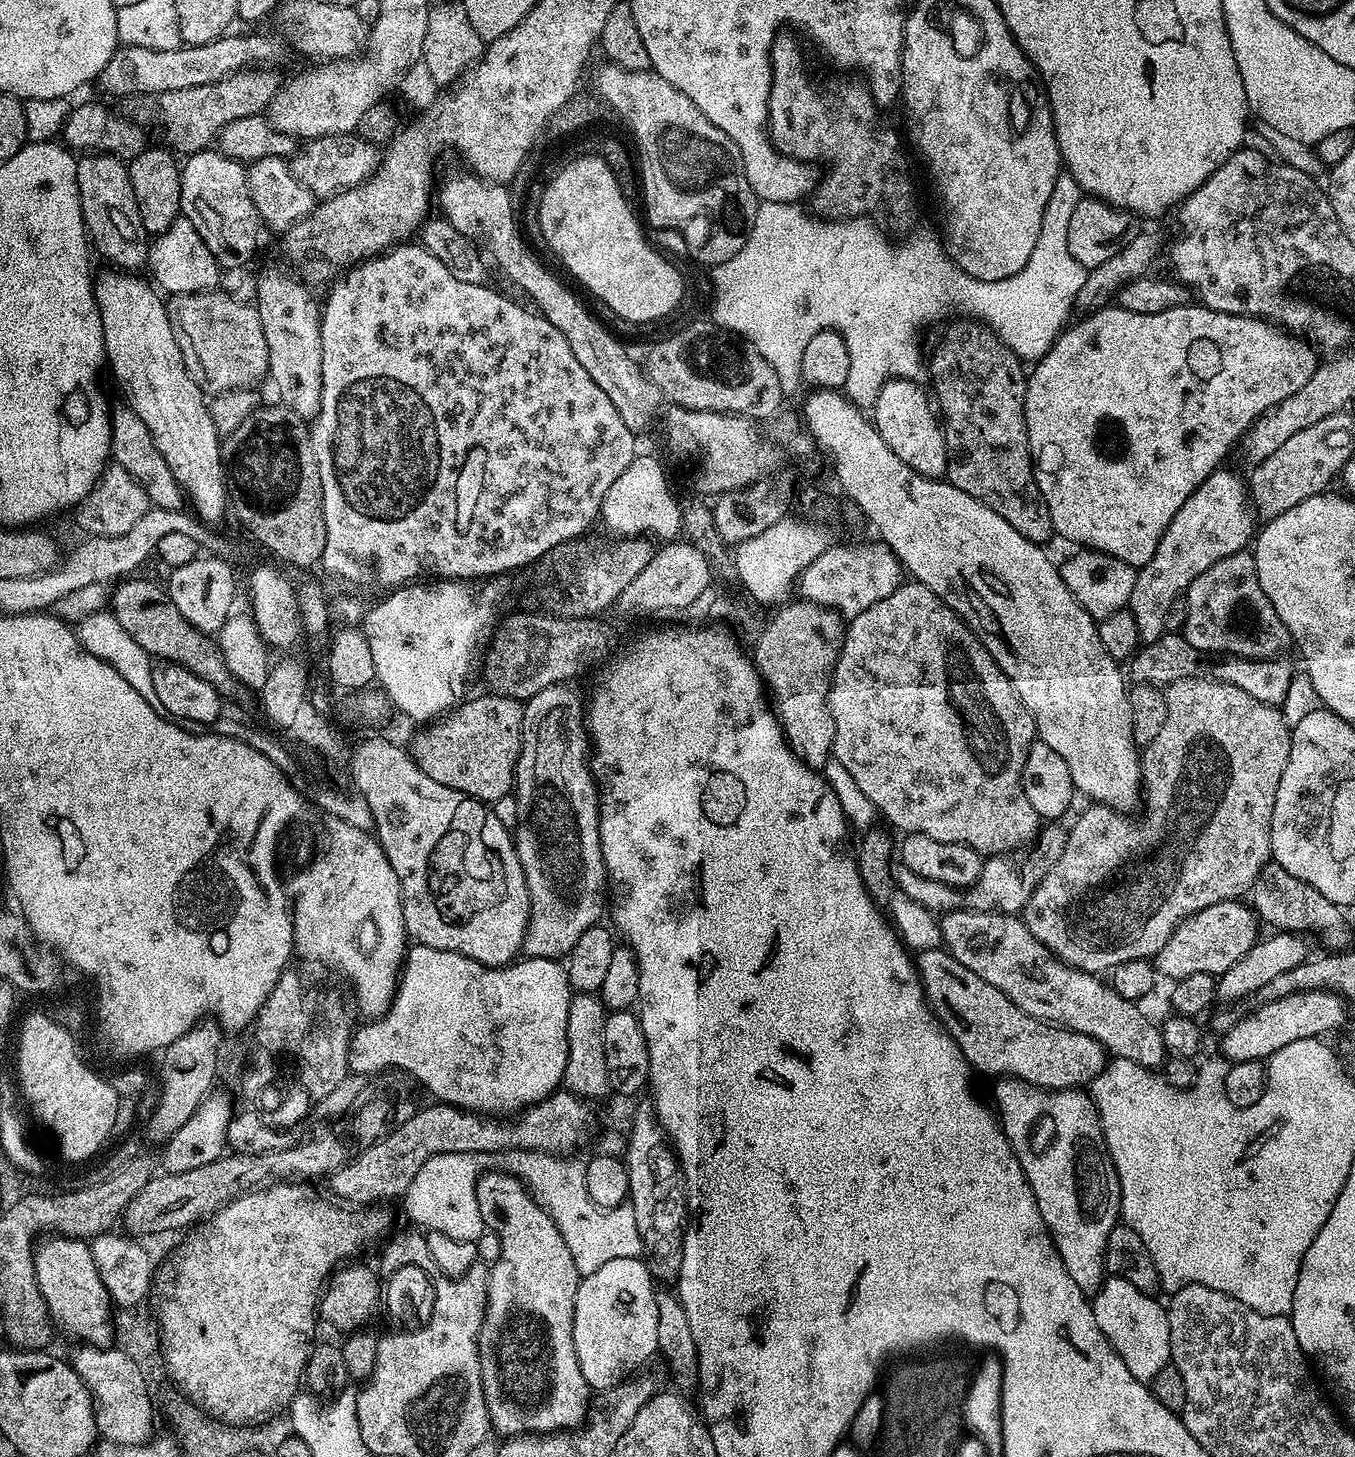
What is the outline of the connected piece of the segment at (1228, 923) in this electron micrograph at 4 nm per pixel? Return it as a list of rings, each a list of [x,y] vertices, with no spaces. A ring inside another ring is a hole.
[[[1240,900],[1218,902],[1214,906],[1206,906],[1206,910],[1198,910],[1188,916],[1170,934],[1166,946],[1158,950],[1154,958],[1154,967],[1161,977],[1169,976],[1175,982],[1190,974],[1210,974],[1219,977],[1220,973],[1230,970],[1246,950],[1256,945],[1258,917],[1247,903]]]

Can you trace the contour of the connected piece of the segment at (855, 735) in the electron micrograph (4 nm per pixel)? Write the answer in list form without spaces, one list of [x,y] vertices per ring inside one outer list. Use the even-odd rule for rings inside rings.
[[[904,582],[890,598],[882,598],[882,602],[874,602],[862,614],[851,617],[844,633],[844,644],[840,648],[840,656],[836,659],[836,667],[832,670],[832,690],[828,693],[828,708],[834,718],[836,733],[832,743],[832,756],[850,774],[858,787],[881,813],[888,815],[890,823],[901,828],[901,833],[917,832],[930,838],[938,838],[938,842],[958,842],[965,844],[983,854],[985,857],[999,857],[1001,854],[1012,854],[1015,848],[1023,844],[1031,845],[1037,839],[1042,828],[1042,821],[1030,806],[1030,798],[1026,798],[1020,779],[1026,766],[1026,754],[1032,745],[1037,743],[1036,723],[1028,708],[1018,698],[1014,686],[1008,681],[1008,675],[1000,669],[998,662],[986,651],[980,637],[957,616],[955,610],[937,598],[934,590],[915,582]]]

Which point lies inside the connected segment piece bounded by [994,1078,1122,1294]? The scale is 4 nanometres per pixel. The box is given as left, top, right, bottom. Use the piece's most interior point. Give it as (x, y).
(1057, 1137)

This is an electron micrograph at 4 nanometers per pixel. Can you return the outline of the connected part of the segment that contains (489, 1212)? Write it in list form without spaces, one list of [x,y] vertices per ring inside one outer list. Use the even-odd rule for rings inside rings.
[[[488,1170],[481,1175],[476,1184],[478,1194],[478,1206],[484,1219],[485,1225],[496,1232],[500,1232],[500,1257],[488,1270],[488,1302],[487,1313],[492,1317],[500,1316],[496,1320],[496,1357],[493,1360],[485,1359],[482,1364],[482,1375],[484,1377],[484,1397],[488,1403],[488,1417],[492,1419],[491,1431],[500,1435],[500,1438],[509,1436],[522,1436],[525,1434],[551,1434],[561,1430],[579,1428],[584,1423],[590,1407],[590,1389],[586,1378],[582,1378],[582,1370],[578,1366],[578,1354],[574,1354],[574,1302],[576,1291],[582,1279],[579,1270],[574,1266],[574,1258],[570,1258],[570,1250],[566,1242],[562,1242],[562,1234],[558,1226],[550,1218],[550,1214],[537,1200],[532,1197],[531,1191],[518,1177],[509,1174],[507,1171],[492,1172]]]

